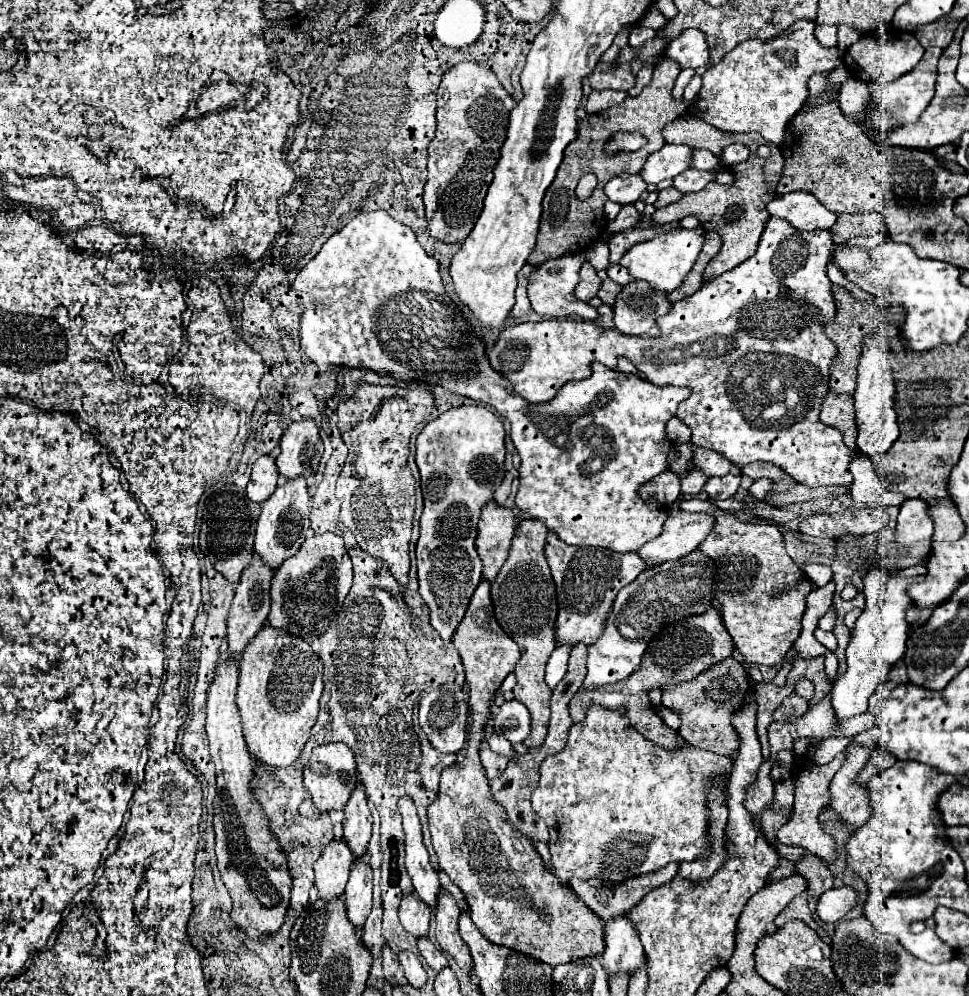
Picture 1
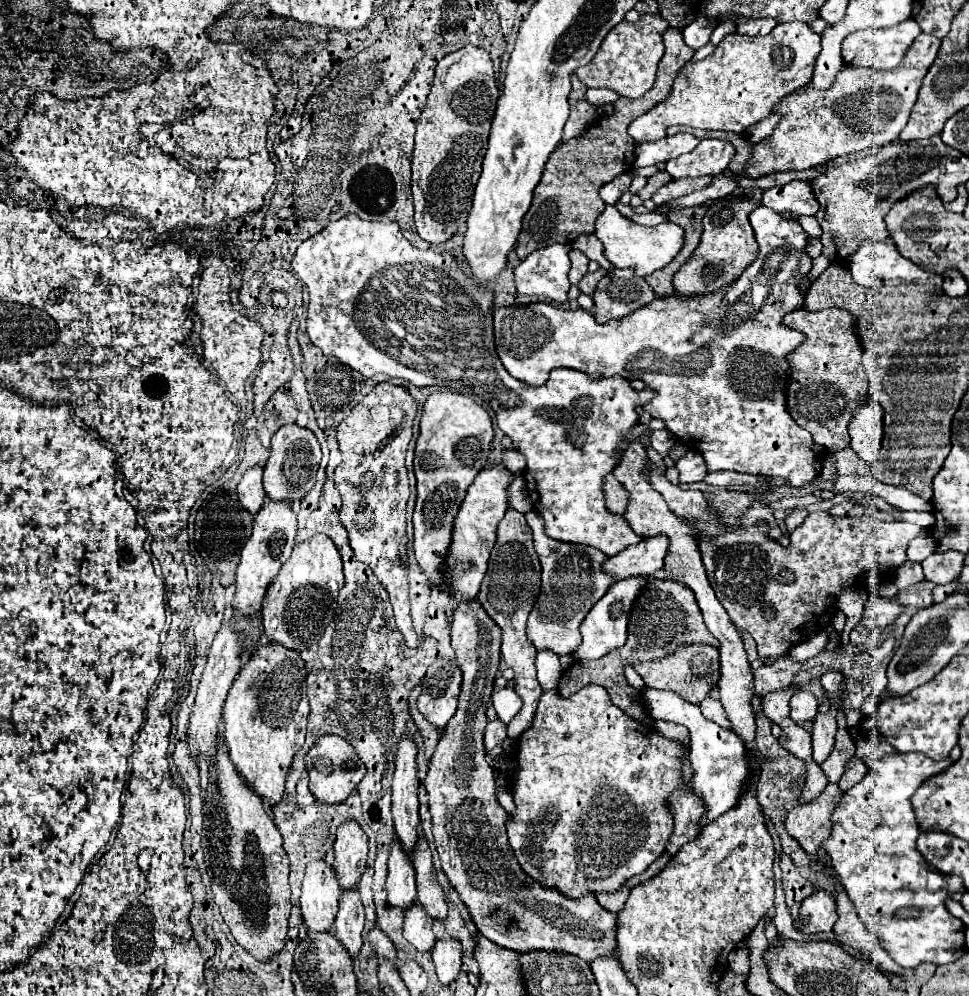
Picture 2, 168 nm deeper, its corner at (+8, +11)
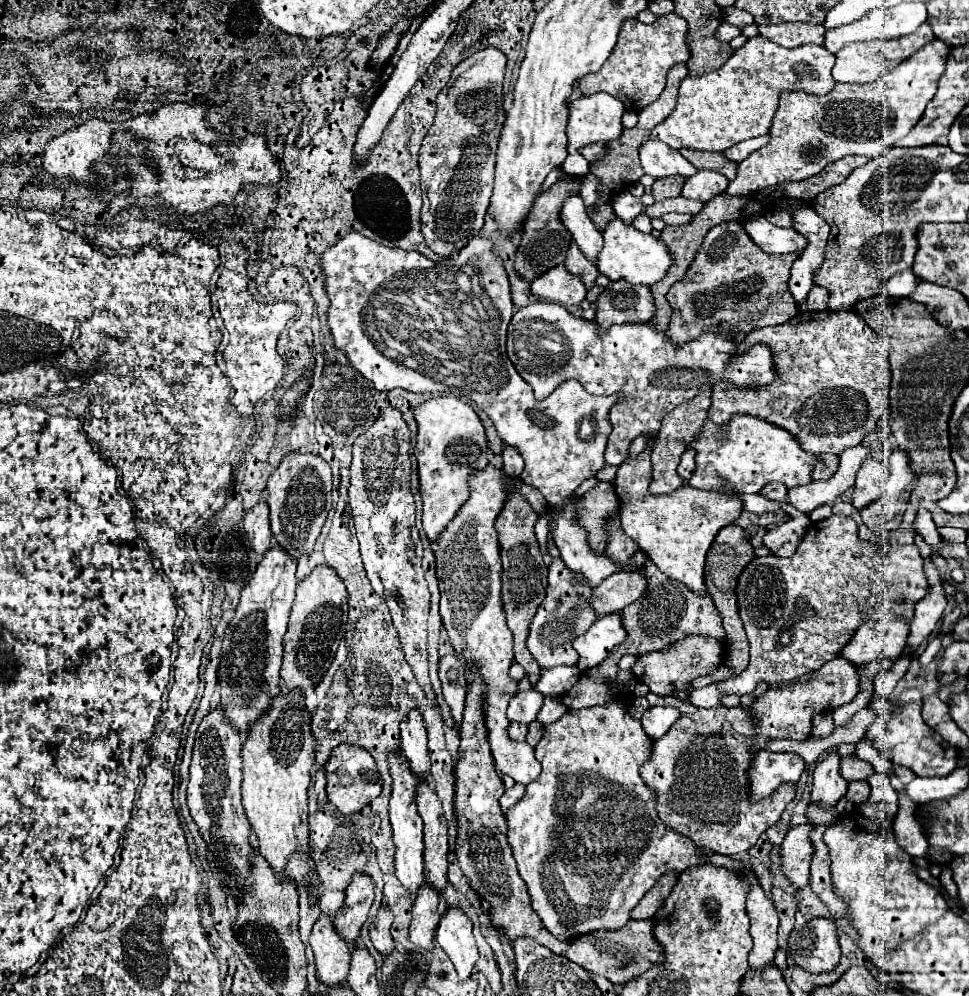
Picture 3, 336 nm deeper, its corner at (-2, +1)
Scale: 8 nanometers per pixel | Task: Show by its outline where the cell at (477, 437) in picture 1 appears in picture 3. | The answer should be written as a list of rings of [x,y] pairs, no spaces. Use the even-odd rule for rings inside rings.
[[[440,396],[422,402],[416,408],[416,422],[418,444],[414,454],[418,460],[420,494],[424,502],[422,524],[428,540],[436,542],[448,522],[468,500],[470,476],[488,466],[488,440],[484,424],[474,412],[474,408],[458,398]]]

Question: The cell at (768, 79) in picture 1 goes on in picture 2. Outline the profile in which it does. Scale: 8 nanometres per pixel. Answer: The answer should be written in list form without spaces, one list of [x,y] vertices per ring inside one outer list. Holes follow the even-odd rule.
[[[804,22],[778,24],[768,36],[728,34],[708,58],[684,64],[676,74],[670,96],[636,118],[628,134],[636,142],[654,142],[664,138],[668,126],[678,124],[742,134],[748,126],[770,116],[782,96],[810,82],[820,50],[820,36]]]

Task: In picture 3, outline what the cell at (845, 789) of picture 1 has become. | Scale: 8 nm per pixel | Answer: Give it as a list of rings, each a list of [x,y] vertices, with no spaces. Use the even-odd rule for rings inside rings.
[[[798,824],[790,826],[784,842],[782,842],[782,866],[790,882],[798,888],[808,886],[810,880],[810,862],[814,854],[814,844],[810,834],[814,832],[814,824]]]

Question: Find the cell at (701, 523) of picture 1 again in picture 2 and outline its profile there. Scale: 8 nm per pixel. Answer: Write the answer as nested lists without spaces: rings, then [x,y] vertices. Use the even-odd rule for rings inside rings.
[[[656,536],[650,540],[642,540],[640,544],[626,548],[624,552],[608,558],[602,564],[602,572],[610,574],[616,580],[626,580],[634,576],[654,574],[664,566],[664,556],[668,550],[666,536]]]

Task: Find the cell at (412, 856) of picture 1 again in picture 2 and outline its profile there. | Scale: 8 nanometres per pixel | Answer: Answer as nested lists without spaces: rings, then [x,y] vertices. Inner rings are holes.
[[[402,736],[396,752],[396,772],[392,780],[392,816],[396,836],[412,856],[418,840],[418,748],[410,736]]]

